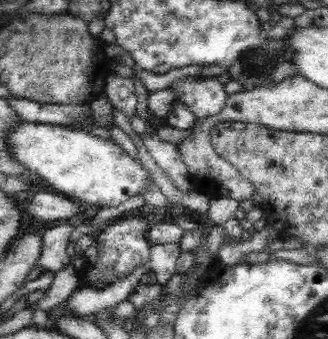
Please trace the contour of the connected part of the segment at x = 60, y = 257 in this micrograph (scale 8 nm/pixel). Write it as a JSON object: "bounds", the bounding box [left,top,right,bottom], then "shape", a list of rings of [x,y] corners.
{"bounds":[33,223,74,274],"shape":[[[59,223],[58,225],[47,229],[41,235],[42,244],[40,244],[40,256],[38,256],[37,264],[33,267],[42,269],[42,272],[50,272],[58,274],[71,263],[68,255],[68,238],[70,232],[74,230],[74,226],[67,223]]]}

